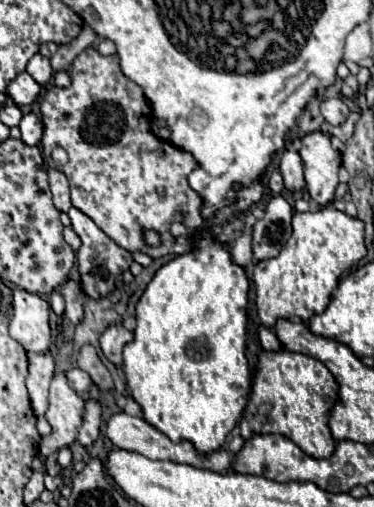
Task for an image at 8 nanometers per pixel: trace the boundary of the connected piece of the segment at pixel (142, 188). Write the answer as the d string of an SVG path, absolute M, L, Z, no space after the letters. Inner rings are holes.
M89 46L83 54L79 54L75 58L75 62L69 68L69 74L71 74L71 84L67 88L53 86L51 90L47 90L47 94L41 100L41 116L43 116L41 120L45 126L43 140L41 140L43 156L51 168L59 168L67 176L67 180L71 184L73 206L77 210L81 210L83 214L87 214L121 248L125 248L129 252L143 252L151 258L161 258L165 254L169 254L171 246L175 244L175 238L169 232L169 226L173 222L185 222L185 226L189 230L205 230L205 228L229 222L231 218L249 210L253 204L257 204L261 200L261 196L263 196L263 184L261 184L263 174L253 182L253 186L235 184L233 186L233 190L237 194L235 202L219 208L213 218L205 220L201 216L203 198L187 182L187 176L199 166L199 162L195 160L193 154L189 154L185 150L183 152L165 152L163 140L159 140L155 134L151 134L149 124L151 124L153 110L151 110L151 106L143 94L143 88L139 88L133 80L129 80L121 72L119 58L117 56L103 56L97 52L97 48ZM55 144L63 146L65 152L69 154L67 164L57 164L51 158L51 150ZM145 228L157 230L163 238L163 244L157 248L147 246L141 240L141 232Z

